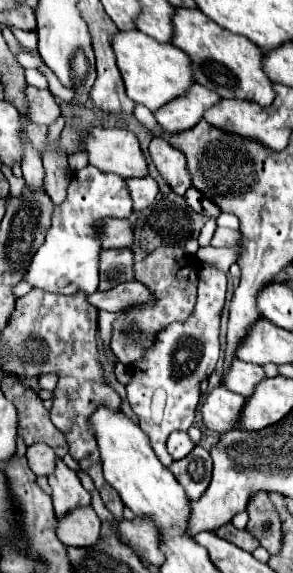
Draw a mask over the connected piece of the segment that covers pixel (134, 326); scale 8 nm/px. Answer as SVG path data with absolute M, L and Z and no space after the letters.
M162 245L160 249L148 253L144 261L134 265L134 279L152 289L152 293L156 293L156 301L140 309L126 309L118 313L116 321L112 323L110 341L110 349L118 357L118 361L122 361L124 365L134 365L136 361L140 361L144 349L152 345L160 329L166 329L174 321L188 321L188 317L192 317L192 309L196 305L196 289L200 281L198 273L202 267L202 263L196 263L194 259L196 257L186 255L184 247Z

